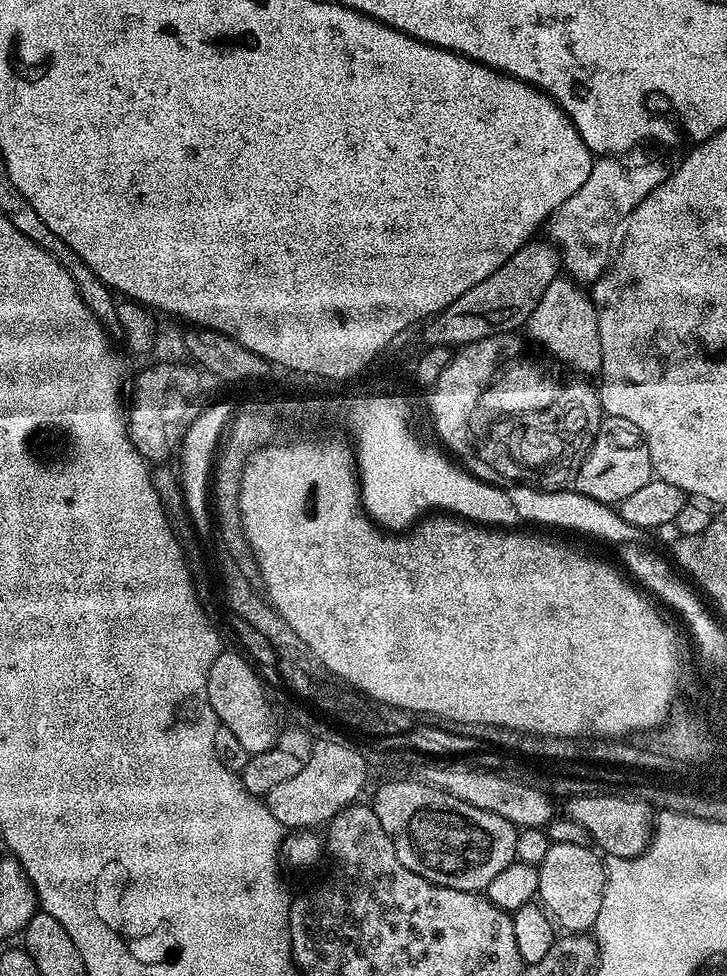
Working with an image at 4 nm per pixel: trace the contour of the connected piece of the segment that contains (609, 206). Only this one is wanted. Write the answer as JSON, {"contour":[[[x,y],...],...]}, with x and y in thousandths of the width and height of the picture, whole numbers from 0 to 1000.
{"contour":[[[871,154],[857,158],[843,158],[840,160],[827,160],[816,163],[812,179],[807,180],[806,186],[768,211],[768,215],[761,217],[751,226],[751,238],[757,243],[758,249],[763,250],[770,256],[773,275],[788,286],[798,288],[802,292],[813,293],[820,290],[823,284],[835,277],[839,263],[845,258],[845,247],[854,237],[856,231],[864,224],[871,215],[905,191],[911,191],[913,183],[922,179],[920,169],[913,169],[902,160],[890,160],[886,154]]]}

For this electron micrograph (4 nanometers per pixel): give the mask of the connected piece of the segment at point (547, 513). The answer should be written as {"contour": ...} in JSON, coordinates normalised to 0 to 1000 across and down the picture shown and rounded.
{"contour":[[[706,497],[699,502],[699,506],[708,517],[715,533],[721,535],[726,533],[754,539],[792,543],[814,549],[825,549],[836,555],[845,555],[845,557],[879,554],[883,549],[883,543],[869,536],[861,535],[846,519],[809,510],[784,500],[744,502],[726,497]]]}

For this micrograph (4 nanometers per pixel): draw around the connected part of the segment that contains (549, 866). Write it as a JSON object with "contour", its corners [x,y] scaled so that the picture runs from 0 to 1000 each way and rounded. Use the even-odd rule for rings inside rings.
{"contour":[[[755,864],[751,871],[751,879],[740,887],[743,890],[743,917],[741,925],[747,926],[754,938],[774,954],[781,957],[803,957],[810,953],[818,952],[823,932],[828,932],[828,920],[834,912],[834,892],[832,882],[824,881],[814,869],[806,867],[784,867],[783,865]]]}

